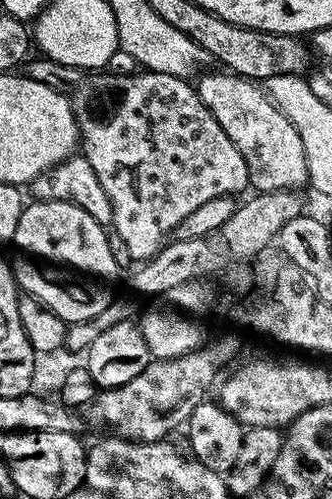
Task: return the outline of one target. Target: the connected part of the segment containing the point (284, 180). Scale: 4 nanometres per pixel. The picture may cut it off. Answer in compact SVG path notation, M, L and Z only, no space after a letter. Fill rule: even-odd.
M219 72L204 74L196 81L196 88L204 107L216 115L216 123L224 127L236 151L244 155L250 185L260 193L281 189L301 190L309 182L310 176L304 143L300 143L300 131L292 127L284 111L275 107L274 100L259 82L241 77L238 73Z

